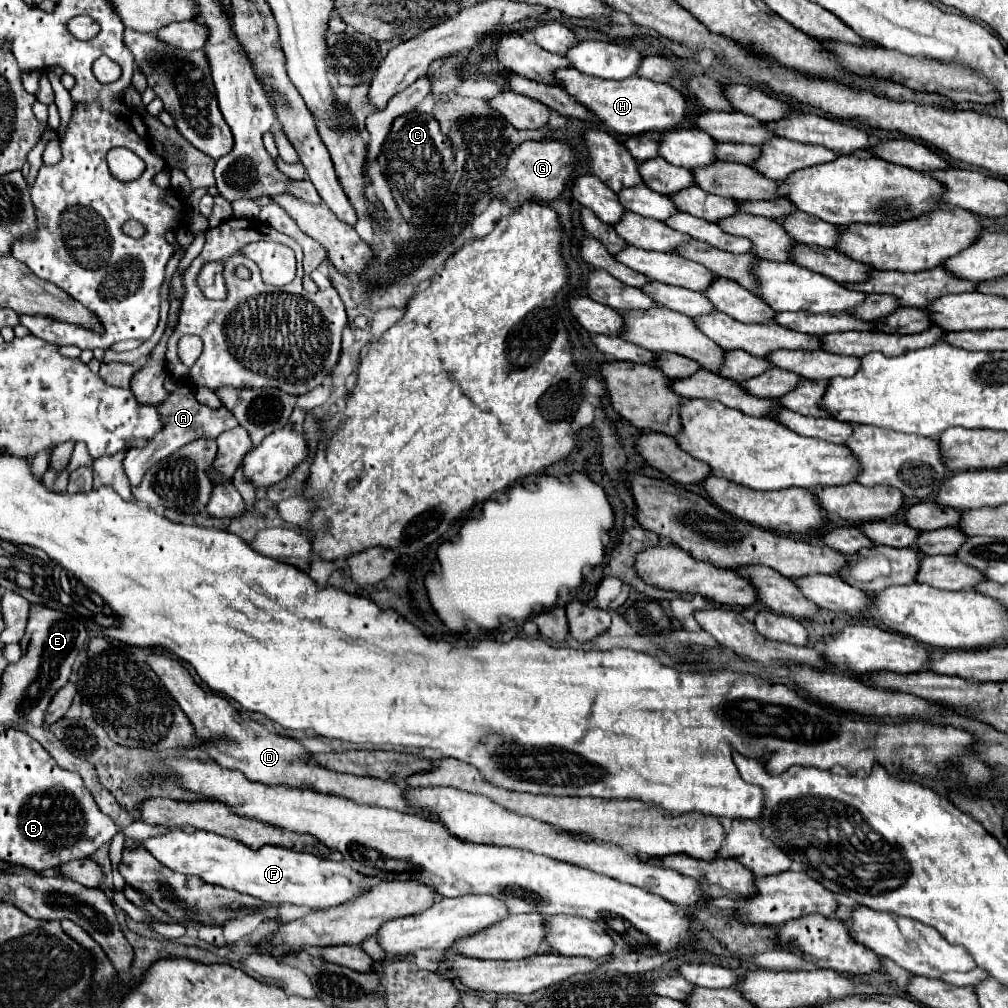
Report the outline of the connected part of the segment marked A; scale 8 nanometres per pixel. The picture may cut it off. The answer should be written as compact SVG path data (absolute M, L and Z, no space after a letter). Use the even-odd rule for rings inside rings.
M187 386L177 388L161 404L157 404L157 412L163 418L163 428L151 438L151 442L147 446L143 446L143 448L131 448L127 452L127 456L125 456L123 468L125 468L125 474L127 474L129 482L131 482L131 486L137 486L141 482L141 478L149 470L149 466L153 466L155 462L167 458L169 454L173 454L181 446L185 446L185 444L189 444L193 440L199 440L199 438L211 438L211 440L215 440L215 436L219 436L221 432L231 430L231 428L235 428L239 424L235 420L235 416L231 416L231 412L225 406L221 406L221 408L209 408L205 404L199 404Z

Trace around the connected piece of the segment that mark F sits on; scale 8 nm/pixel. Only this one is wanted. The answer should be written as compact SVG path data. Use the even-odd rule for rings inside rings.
M167 830L161 836L147 840L125 840L125 848L143 846L151 856L155 856L163 866L187 874L199 876L209 884L217 884L223 888L237 890L241 894L249 894L253 898L263 900L265 904L297 904L309 908L331 908L341 902L347 902L365 892L363 880L365 876L351 870L347 862L333 862L327 858L315 858L307 852L295 852L279 846L261 846L259 850L251 850L233 838L207 834L203 830L187 832L187 830Z

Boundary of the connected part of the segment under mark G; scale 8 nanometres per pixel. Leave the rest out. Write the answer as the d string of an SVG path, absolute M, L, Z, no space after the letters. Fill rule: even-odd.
M553 140L523 142L509 156L505 170L497 178L491 178L487 182L489 186L487 194L491 198L503 198L511 210L519 208L527 200L547 200L547 202L555 200L563 192L571 176L571 170L565 168L573 166L573 162L575 162L575 152L571 150L569 144L553 142Z

